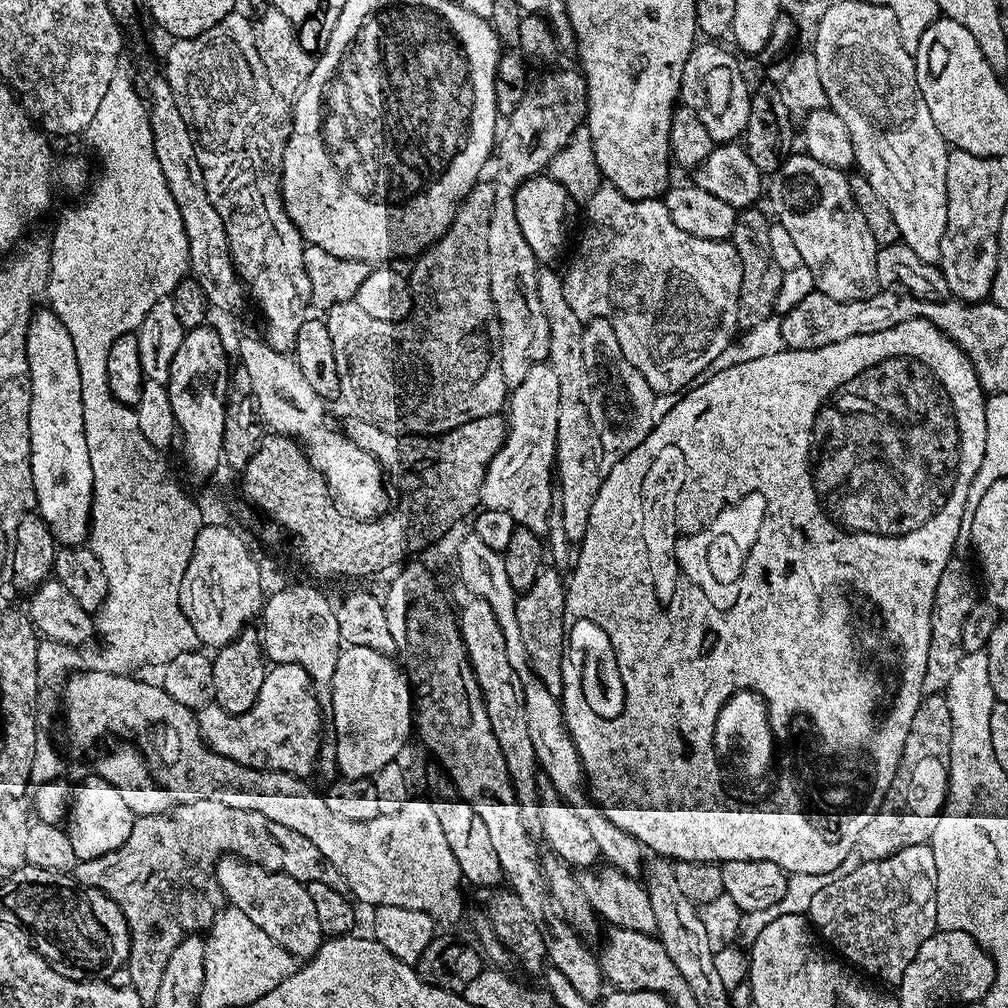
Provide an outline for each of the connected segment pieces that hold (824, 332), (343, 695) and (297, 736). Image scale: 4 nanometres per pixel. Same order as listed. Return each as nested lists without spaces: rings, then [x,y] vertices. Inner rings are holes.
[[[883,289],[866,300],[844,304],[820,292],[812,291],[788,315],[781,317],[780,333],[783,336],[785,347],[791,351],[821,349],[822,346],[836,345],[858,334],[880,333],[904,321],[918,319],[922,308],[923,301],[905,296],[895,289]]]
[[[342,648],[340,654],[338,656],[338,660],[336,662],[336,667],[334,669],[334,673],[332,675],[332,682],[331,682],[331,689],[335,699],[340,703],[343,704],[342,706],[342,716],[338,720],[338,740],[336,742],[336,748],[334,750],[334,756],[336,758],[336,764],[341,772],[343,779],[345,781],[353,781],[353,782],[360,782],[360,779],[366,778],[369,779],[373,777],[378,771],[381,770],[384,766],[389,764],[392,761],[395,761],[400,755],[398,755],[410,732],[414,730],[414,700],[412,697],[412,692],[408,682],[405,680],[405,677],[400,673],[399,667],[390,662],[392,661],[389,657],[385,655],[379,654],[372,649],[364,649],[364,648]]]
[[[277,664],[265,671],[262,690],[258,690],[252,709],[235,716],[236,724],[232,724],[232,728],[228,728],[228,724],[220,728],[220,732],[224,732],[224,744],[220,744],[220,748],[224,748],[224,756],[237,760],[245,768],[263,770],[268,774],[285,772],[288,776],[308,776],[320,752],[320,715],[322,709],[316,704],[306,672],[299,666]]]

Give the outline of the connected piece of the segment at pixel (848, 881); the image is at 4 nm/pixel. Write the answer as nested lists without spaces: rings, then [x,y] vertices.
[[[927,843],[908,846],[881,860],[865,860],[865,864],[858,865],[853,872],[848,872],[845,876],[837,875],[832,878],[837,880],[824,882],[829,884],[822,885],[809,898],[806,916],[819,939],[824,939],[830,947],[837,948],[832,950],[839,953],[853,969],[861,968],[862,971],[877,976],[884,984],[899,986],[902,974],[906,974],[906,968],[910,966],[910,962],[914,962],[918,950],[922,950],[922,942],[926,942],[926,938],[930,938],[938,930],[934,850],[931,843]]]

